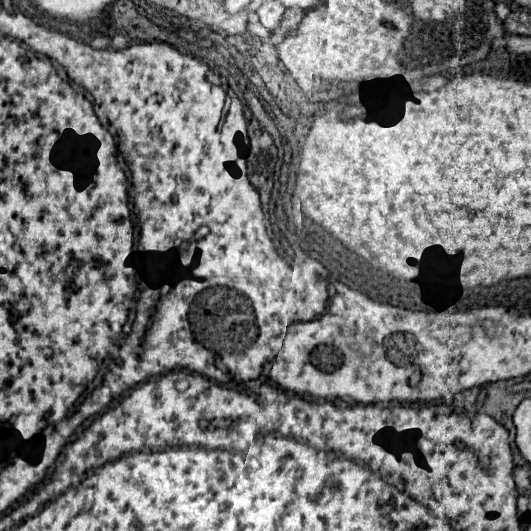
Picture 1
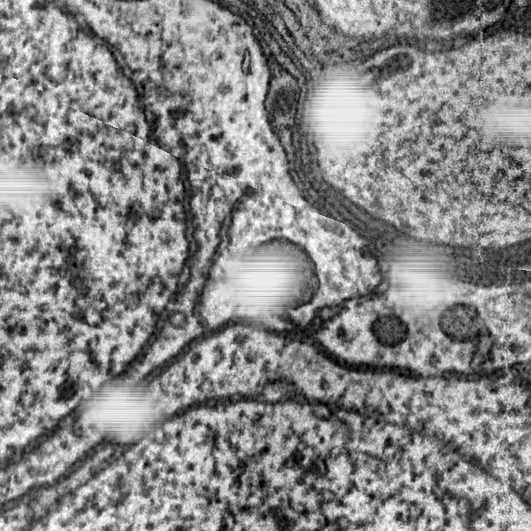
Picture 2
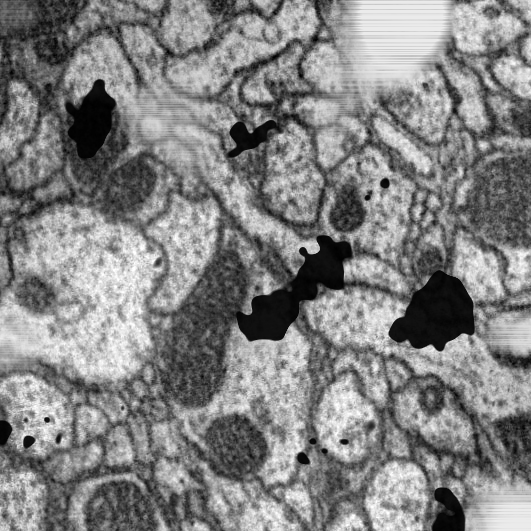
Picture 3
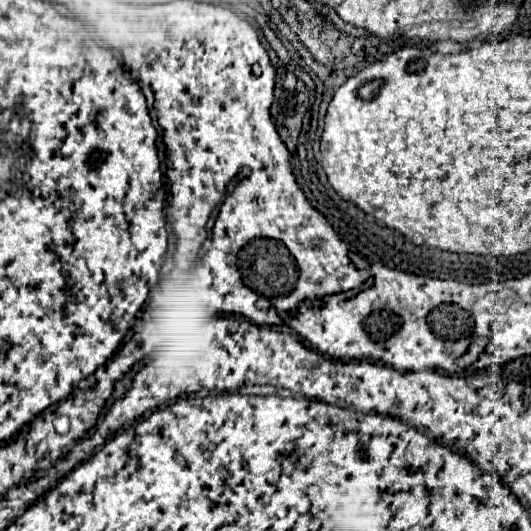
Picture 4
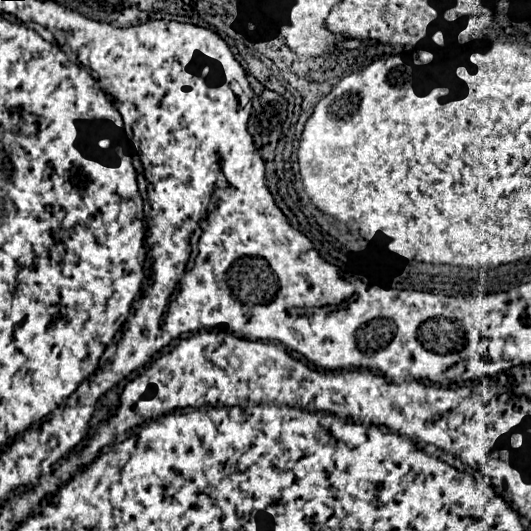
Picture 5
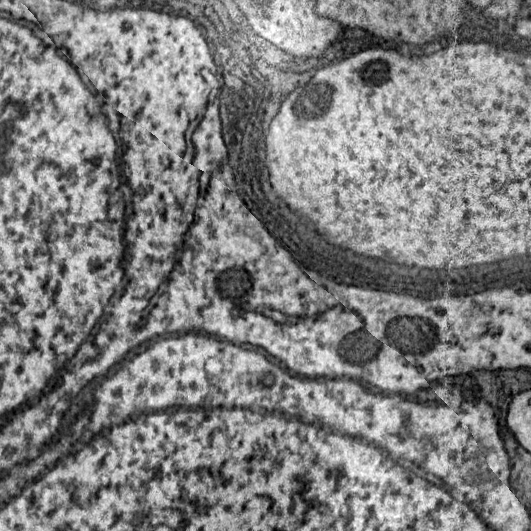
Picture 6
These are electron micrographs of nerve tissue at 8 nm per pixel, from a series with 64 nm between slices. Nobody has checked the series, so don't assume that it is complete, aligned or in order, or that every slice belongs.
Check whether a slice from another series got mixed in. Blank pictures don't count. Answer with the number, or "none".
3

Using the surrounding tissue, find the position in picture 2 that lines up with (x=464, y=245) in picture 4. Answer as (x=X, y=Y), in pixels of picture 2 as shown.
(x=450, y=240)

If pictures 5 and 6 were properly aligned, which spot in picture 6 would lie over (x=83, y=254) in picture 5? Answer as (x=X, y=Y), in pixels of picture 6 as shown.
(x=70, y=251)

